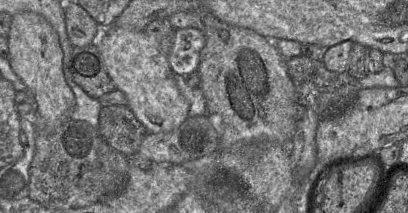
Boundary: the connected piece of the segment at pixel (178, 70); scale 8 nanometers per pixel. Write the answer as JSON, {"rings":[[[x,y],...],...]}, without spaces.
{"rings":[[[188,27],[175,30],[173,45],[167,55],[173,74],[187,75],[196,72],[200,62],[200,52],[205,43],[203,28]]]}

